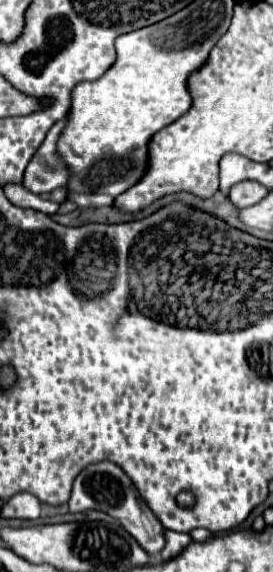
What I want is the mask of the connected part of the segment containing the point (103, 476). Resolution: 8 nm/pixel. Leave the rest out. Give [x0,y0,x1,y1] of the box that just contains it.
[70,461,164,555]

